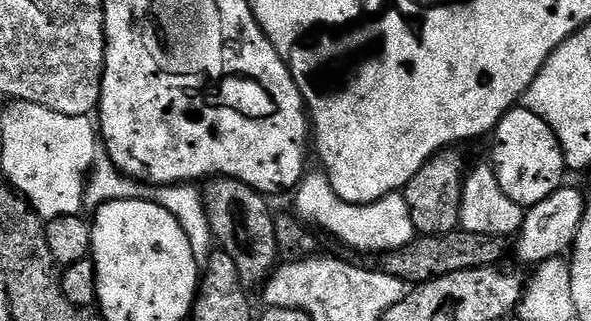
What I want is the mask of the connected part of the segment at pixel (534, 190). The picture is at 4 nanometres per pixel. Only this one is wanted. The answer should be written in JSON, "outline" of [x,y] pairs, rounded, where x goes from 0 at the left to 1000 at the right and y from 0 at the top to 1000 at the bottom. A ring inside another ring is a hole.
{"outline":[[[890,333],[861,343],[838,386],[831,439],[827,511],[836,530],[841,570],[868,632],[897,645],[929,620],[954,573],[953,477],[936,408],[917,364],[902,358]]]}

